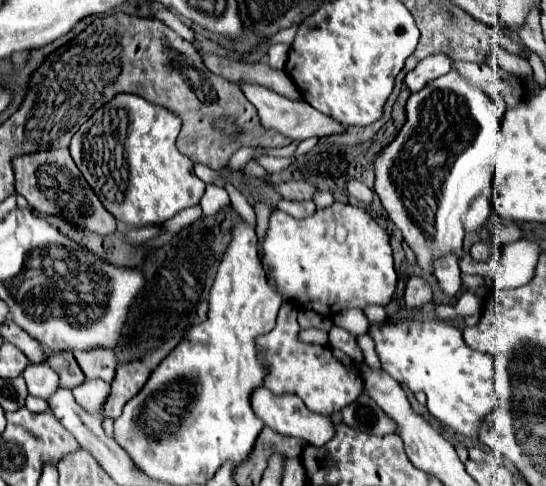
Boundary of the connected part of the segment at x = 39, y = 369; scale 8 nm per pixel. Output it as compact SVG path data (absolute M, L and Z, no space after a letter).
M47 363L29 365L23 371L23 377L27 381L29 395L41 397L41 399L49 399L51 391L55 391L55 387L59 387L59 377L55 375L55 371Z

